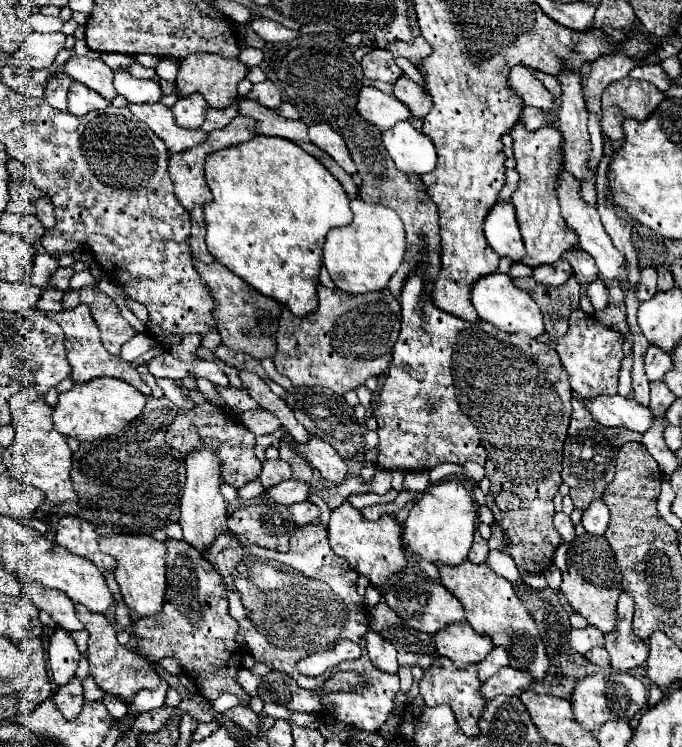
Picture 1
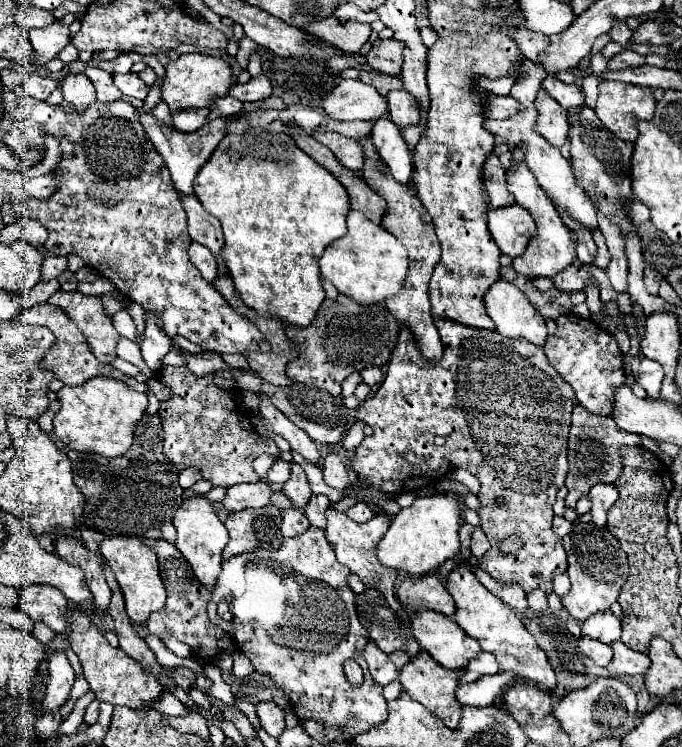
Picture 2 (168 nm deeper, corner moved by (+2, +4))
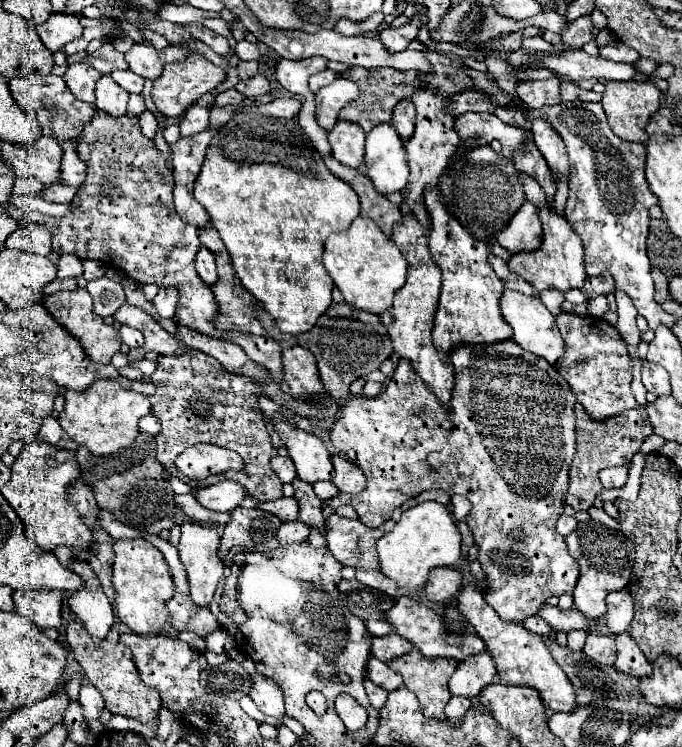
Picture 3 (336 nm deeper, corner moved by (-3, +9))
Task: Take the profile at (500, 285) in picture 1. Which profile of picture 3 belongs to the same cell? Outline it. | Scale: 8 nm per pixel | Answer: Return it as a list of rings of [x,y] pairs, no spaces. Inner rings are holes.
[[[505,291],[501,297],[501,311],[505,321],[513,329],[513,341],[537,357],[543,357],[549,365],[555,365],[565,353],[565,341],[557,329],[555,317],[547,311],[547,307],[539,301],[539,297],[527,297],[517,291]]]

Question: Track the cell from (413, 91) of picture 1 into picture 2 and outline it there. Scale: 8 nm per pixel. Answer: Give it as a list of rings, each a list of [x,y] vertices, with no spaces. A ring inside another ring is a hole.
[[[392,90],[388,92],[388,104],[390,104],[390,118],[400,128],[412,126],[420,122],[420,110],[416,104],[416,98],[406,90]]]

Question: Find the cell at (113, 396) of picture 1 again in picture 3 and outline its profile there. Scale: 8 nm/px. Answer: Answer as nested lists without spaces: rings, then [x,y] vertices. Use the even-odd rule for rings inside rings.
[[[101,379],[81,393],[65,393],[65,409],[63,413],[59,413],[59,425],[73,441],[87,447],[93,455],[109,455],[129,447],[135,441],[135,437],[139,435],[137,423],[149,411],[151,403],[145,395],[135,393],[131,389],[123,389],[117,381]]]

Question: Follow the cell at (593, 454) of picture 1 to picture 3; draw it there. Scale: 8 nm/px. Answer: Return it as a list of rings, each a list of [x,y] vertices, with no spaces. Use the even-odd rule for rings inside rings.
[[[575,403],[575,435],[577,435],[577,453],[571,461],[569,469],[569,493],[567,493],[567,505],[571,505],[575,511],[587,511],[593,507],[593,499],[603,489],[599,483],[599,471],[605,467],[621,467],[629,465],[631,457],[637,453],[637,449],[643,445],[643,441],[653,435],[649,417],[641,407],[629,409],[617,417],[593,421],[587,411],[581,407],[581,403]]]

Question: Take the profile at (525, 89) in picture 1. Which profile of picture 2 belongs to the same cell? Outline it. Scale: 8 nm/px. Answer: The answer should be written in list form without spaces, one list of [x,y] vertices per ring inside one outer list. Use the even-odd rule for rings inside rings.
[[[540,88],[536,100],[534,100],[536,110],[540,112],[538,120],[536,120],[536,132],[542,134],[552,146],[562,146],[566,136],[568,136],[568,120],[566,120],[566,110],[560,108],[560,104],[556,104],[556,100],[552,100],[552,96],[548,96],[548,92],[544,92],[544,88]]]

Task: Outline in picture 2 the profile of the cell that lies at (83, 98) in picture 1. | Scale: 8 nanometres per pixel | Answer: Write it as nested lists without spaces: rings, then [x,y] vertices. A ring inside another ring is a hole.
[[[70,74],[68,78],[64,78],[62,94],[64,100],[68,100],[76,110],[86,110],[86,106],[96,100],[92,82],[84,74]]]

